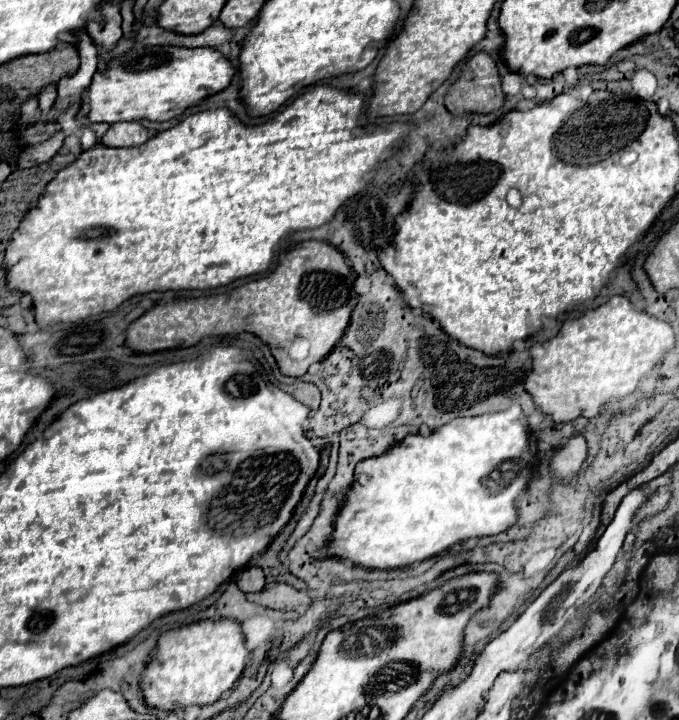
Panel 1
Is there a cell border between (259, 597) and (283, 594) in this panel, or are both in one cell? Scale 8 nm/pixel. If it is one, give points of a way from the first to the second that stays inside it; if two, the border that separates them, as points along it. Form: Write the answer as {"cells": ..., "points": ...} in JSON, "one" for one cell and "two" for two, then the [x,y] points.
{"cells":"one","points":[[271,597]]}

